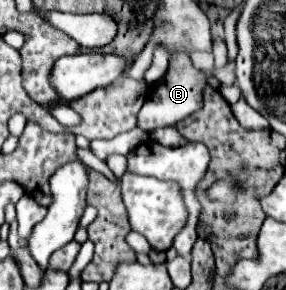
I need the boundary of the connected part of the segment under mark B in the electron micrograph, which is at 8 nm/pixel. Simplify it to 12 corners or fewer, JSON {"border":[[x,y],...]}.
{"border":[[186,54],[170,56],[148,94],[138,128],[174,126],[202,106],[210,72]]}

